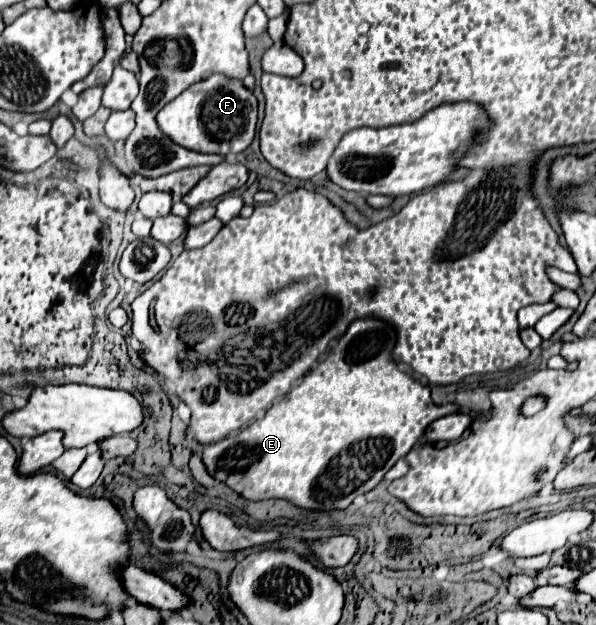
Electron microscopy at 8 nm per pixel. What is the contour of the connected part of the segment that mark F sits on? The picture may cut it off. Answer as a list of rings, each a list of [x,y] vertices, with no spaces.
[[[213,74],[207,80],[195,82],[189,86],[183,94],[179,94],[175,100],[171,100],[159,114],[157,114],[157,126],[159,130],[171,138],[175,144],[195,150],[195,152],[207,152],[207,154],[239,154],[251,144],[251,130],[255,130],[257,124],[257,98],[251,90],[243,86],[241,80],[229,78],[225,74]]]

